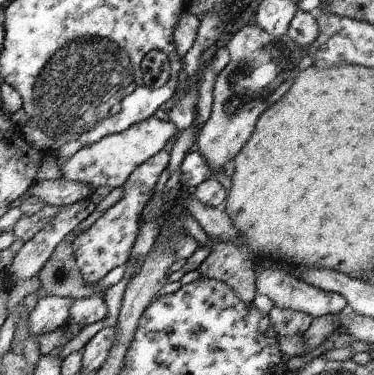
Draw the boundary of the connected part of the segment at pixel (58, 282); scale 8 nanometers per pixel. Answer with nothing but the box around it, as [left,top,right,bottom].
[38,239,106,298]

